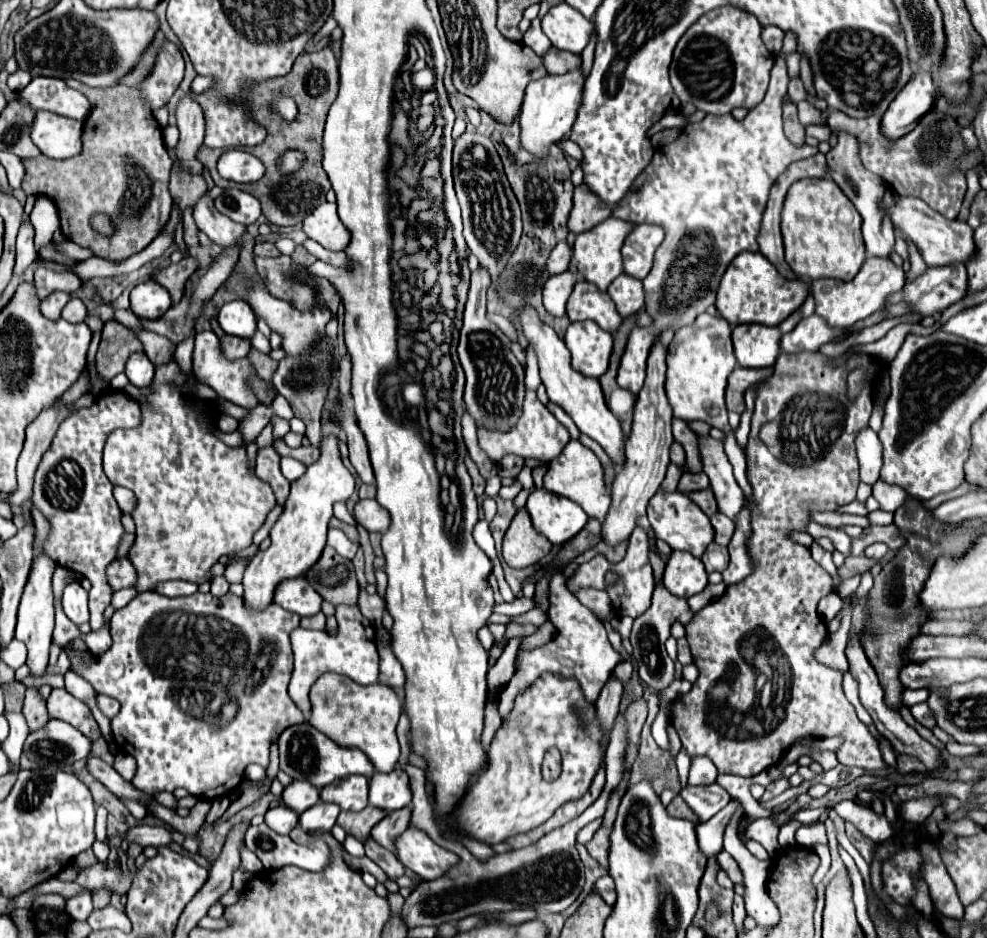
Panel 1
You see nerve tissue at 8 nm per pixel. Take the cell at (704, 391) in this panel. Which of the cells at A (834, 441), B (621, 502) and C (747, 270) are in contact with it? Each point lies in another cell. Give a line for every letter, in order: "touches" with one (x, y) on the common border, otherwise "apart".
A: touches (746, 472)
B: touches (665, 382)
C: touches (726, 320)

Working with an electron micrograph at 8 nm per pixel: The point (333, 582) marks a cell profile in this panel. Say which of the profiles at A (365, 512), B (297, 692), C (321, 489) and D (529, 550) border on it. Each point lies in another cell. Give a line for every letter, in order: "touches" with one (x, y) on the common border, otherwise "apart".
A: apart
B: touches (346, 604)
C: touches (316, 561)
D: apart

